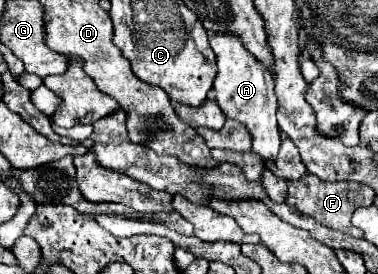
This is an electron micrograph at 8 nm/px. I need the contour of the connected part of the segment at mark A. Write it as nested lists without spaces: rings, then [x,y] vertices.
[[[215,34],[211,40],[211,48],[217,56],[217,78],[213,82],[215,88],[215,100],[219,108],[225,112],[227,118],[233,118],[241,124],[245,124],[253,136],[253,152],[259,154],[263,160],[275,158],[281,146],[281,132],[277,126],[277,96],[275,96],[275,84],[273,76],[247,48],[243,48],[243,42],[237,36],[231,34]]]

